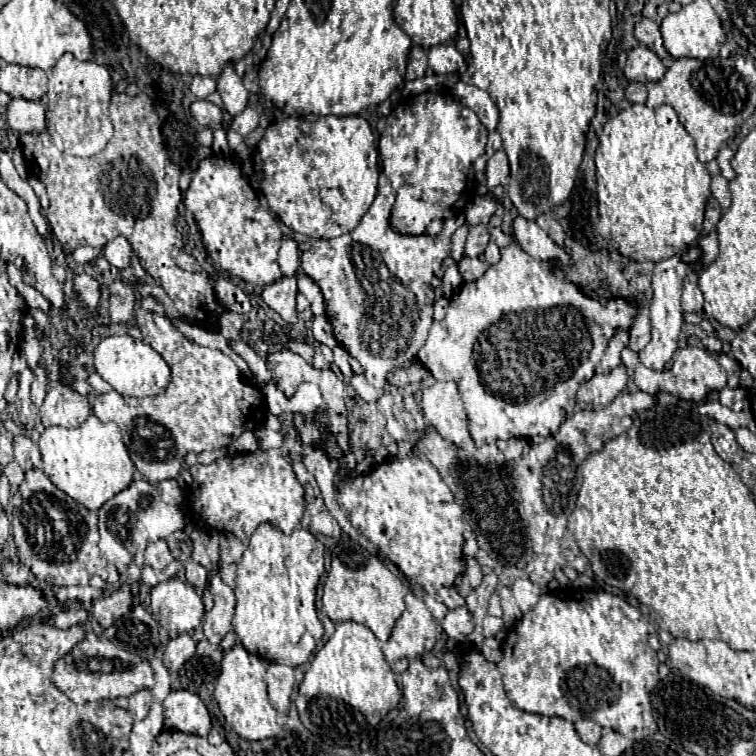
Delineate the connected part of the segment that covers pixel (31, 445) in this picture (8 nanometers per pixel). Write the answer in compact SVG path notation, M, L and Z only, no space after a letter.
M17 435L13 439L13 445L15 445L15 461L21 465L23 471L43 467L41 455L39 455L39 445L33 439L29 439L25 435Z

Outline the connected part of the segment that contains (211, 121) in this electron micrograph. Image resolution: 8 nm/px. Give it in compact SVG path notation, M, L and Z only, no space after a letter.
M207 99L195 101L191 105L191 113L203 127L209 127L209 129L221 129L223 127L223 109L213 105Z

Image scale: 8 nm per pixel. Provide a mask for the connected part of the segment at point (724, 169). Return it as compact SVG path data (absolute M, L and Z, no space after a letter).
M723 147L717 155L717 161L719 161L719 167L721 167L721 173L723 177L727 179L733 179L735 177L735 171L731 169L731 159L733 159L733 151L729 147Z

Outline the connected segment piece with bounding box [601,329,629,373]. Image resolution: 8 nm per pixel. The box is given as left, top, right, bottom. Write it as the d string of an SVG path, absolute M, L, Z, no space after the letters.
M621 329L621 331L617 331L617 335L613 335L613 339L609 341L605 355L601 359L601 371L603 373L609 373L613 367L617 367L621 363L621 349L627 345L627 341L629 341L627 329Z

